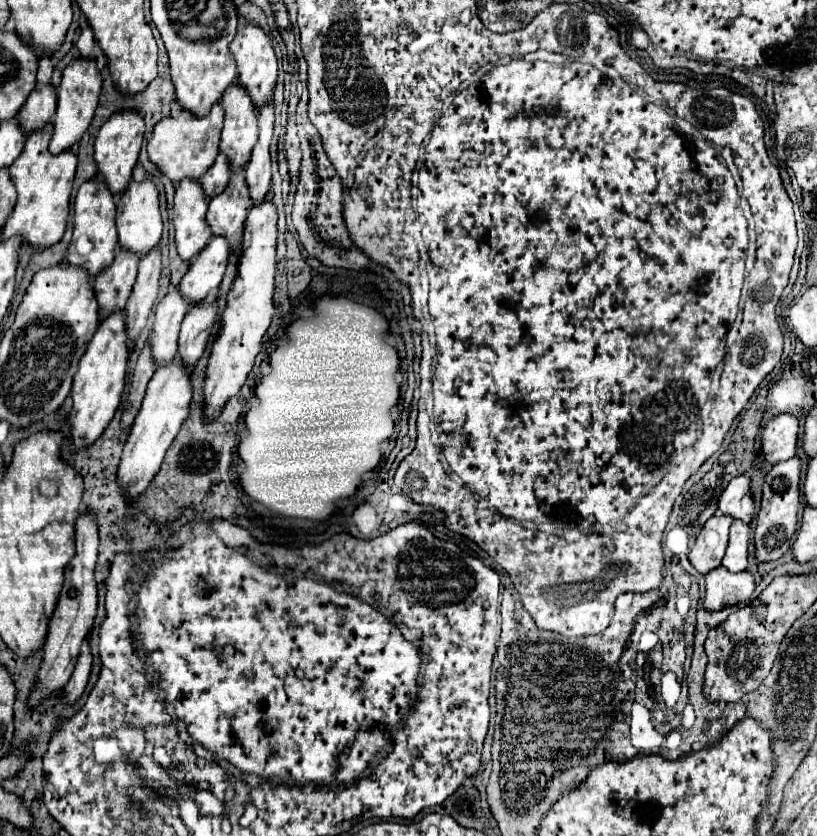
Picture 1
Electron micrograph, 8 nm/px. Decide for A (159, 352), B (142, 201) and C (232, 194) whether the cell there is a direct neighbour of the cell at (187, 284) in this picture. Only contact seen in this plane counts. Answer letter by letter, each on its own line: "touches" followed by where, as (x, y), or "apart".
A: touches (183, 296)
B: apart
C: touches (226, 238)

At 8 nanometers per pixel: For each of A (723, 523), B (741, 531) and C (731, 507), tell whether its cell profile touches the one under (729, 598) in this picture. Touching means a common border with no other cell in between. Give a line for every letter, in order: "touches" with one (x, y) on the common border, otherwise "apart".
A: touches (711, 569)
B: touches (731, 570)
C: apart

